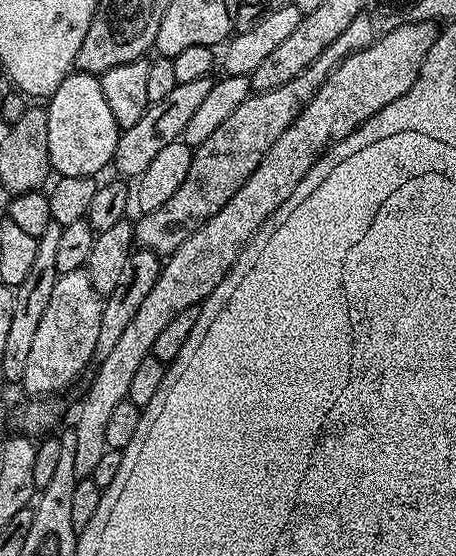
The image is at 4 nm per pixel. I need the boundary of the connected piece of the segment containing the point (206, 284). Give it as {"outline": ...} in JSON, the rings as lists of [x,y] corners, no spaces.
{"outline":[[[433,21],[398,25],[396,29],[389,31],[369,47],[349,55],[327,76],[323,86],[309,99],[305,111],[301,111],[297,115],[295,122],[282,133],[281,139],[277,139],[277,143],[273,143],[273,147],[269,147],[269,151],[265,151],[261,163],[257,163],[257,167],[251,172],[249,179],[245,179],[245,183],[241,183],[237,195],[233,195],[233,199],[229,199],[229,203],[225,203],[225,207],[221,207],[221,211],[217,211],[217,215],[213,215],[213,219],[209,219],[201,227],[197,227],[197,231],[193,231],[193,235],[189,235],[189,239],[185,239],[185,243],[181,243],[181,247],[177,247],[177,251],[173,251],[162,262],[157,275],[157,283],[153,283],[149,295],[145,295],[145,303],[141,303],[141,307],[137,307],[137,315],[133,315],[133,319],[129,319],[129,327],[125,327],[121,339],[117,339],[113,351],[109,351],[109,355],[105,355],[98,362],[100,365],[95,369],[95,378],[92,379],[91,386],[88,387],[87,394],[84,395],[83,402],[79,405],[79,414],[76,415],[75,422],[73,422],[73,428],[77,435],[77,451],[73,455],[73,471],[76,478],[90,478],[93,467],[97,467],[101,455],[105,455],[107,450],[105,430],[109,424],[110,416],[113,415],[113,407],[117,407],[117,403],[127,400],[129,383],[133,380],[133,371],[137,371],[141,359],[151,356],[153,339],[157,339],[157,335],[161,335],[161,330],[168,325],[169,319],[173,319],[173,315],[177,315],[177,311],[181,311],[185,307],[200,306],[206,301],[208,295],[225,279],[225,275],[233,267],[238,253],[253,239],[254,233],[273,216],[277,207],[281,207],[281,203],[285,203],[285,199],[289,199],[289,195],[293,195],[297,183],[301,183],[301,179],[305,179],[308,171],[319,162],[320,157],[328,149],[332,149],[338,141],[345,140],[358,125],[365,124],[369,118],[377,115],[377,111],[381,111],[381,107],[389,107],[389,103],[393,103],[393,99],[401,99],[401,95],[405,95],[405,91],[409,91],[413,87],[413,83],[423,66],[425,55],[429,55],[429,47],[433,47],[436,36],[437,25]]]}

